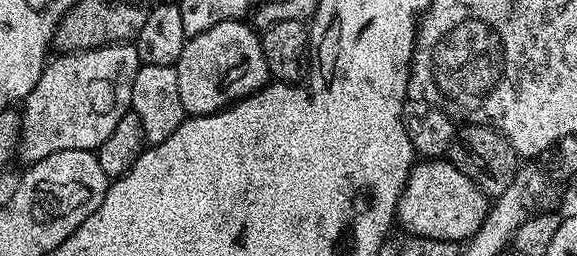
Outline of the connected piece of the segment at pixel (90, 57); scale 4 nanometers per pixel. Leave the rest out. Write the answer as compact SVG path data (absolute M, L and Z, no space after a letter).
M109 43L106 47L55 56L47 62L40 81L36 81L20 107L22 139L16 155L26 165L61 150L97 152L108 133L116 129L120 117L131 110L132 81L140 66L133 43Z

